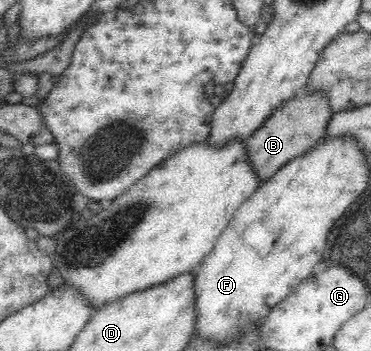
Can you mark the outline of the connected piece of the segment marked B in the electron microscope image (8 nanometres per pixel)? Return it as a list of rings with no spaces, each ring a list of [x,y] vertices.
[[[304,88],[292,99],[284,102],[265,124],[244,141],[246,162],[252,166],[252,172],[260,183],[270,179],[286,163],[309,152],[326,131],[326,123],[332,117],[330,104],[320,94],[308,94]]]

